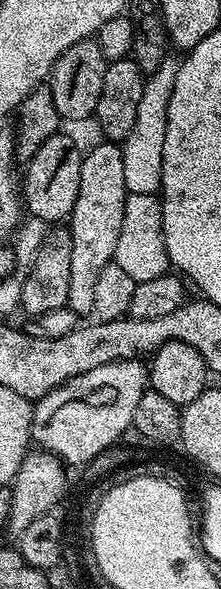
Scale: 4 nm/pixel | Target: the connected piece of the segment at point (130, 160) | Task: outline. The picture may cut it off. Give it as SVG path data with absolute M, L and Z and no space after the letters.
M166 57L159 69L148 72L143 85L143 97L135 109L135 129L120 144L123 153L123 181L128 194L147 193L157 195L163 177L163 141L167 137L167 105L171 105L171 89L175 89L175 77L179 77L181 59Z

